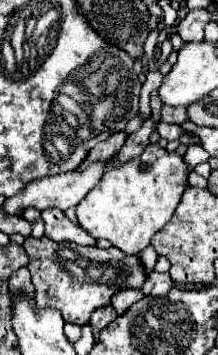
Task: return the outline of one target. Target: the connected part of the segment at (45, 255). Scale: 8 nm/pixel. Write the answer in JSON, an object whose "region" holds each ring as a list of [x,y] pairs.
{"region":[[[28,236],[22,246],[30,258],[28,266],[32,272],[36,304],[40,308],[60,310],[64,322],[78,326],[84,326],[96,308],[110,304],[114,292],[122,288],[140,288],[148,276],[138,256],[126,256],[114,246],[108,250],[82,248],[76,244],[54,242],[46,236],[38,240]]]}

